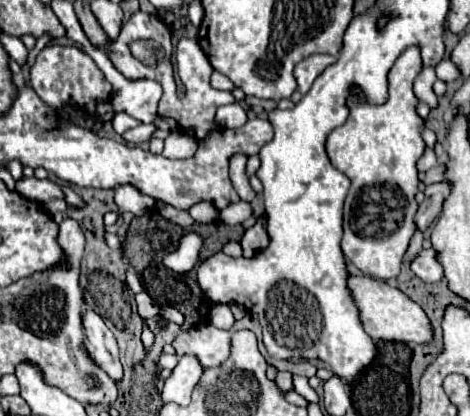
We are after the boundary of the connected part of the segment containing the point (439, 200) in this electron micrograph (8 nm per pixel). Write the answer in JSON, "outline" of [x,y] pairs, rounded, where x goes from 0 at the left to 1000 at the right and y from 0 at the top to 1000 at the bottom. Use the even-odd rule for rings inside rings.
{"outline":[[[938,435],[938,440],[926,440],[926,445],[913,445],[904,454],[904,478],[900,488],[891,493],[887,502],[887,517],[883,517],[883,536],[887,536],[887,550],[896,560],[909,555],[909,546],[930,526],[930,517],[938,512],[938,493],[943,493],[943,478],[955,469],[955,440]]]}

